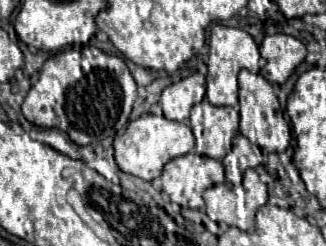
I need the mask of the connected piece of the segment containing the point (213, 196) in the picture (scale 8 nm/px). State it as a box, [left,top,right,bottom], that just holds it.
[203,183,235,225]

